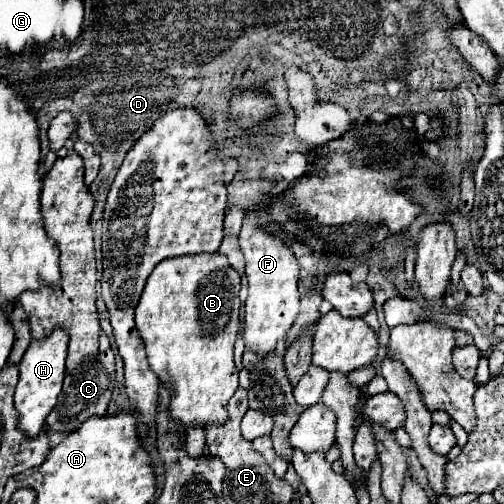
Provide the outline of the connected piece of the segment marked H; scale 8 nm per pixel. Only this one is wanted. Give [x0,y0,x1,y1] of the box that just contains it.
[16,328,68,436]

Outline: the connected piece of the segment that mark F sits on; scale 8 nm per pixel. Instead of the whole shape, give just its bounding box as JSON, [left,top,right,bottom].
[240,210,300,356]

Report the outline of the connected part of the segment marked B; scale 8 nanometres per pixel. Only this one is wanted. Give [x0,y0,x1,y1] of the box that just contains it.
[136,254,240,428]

